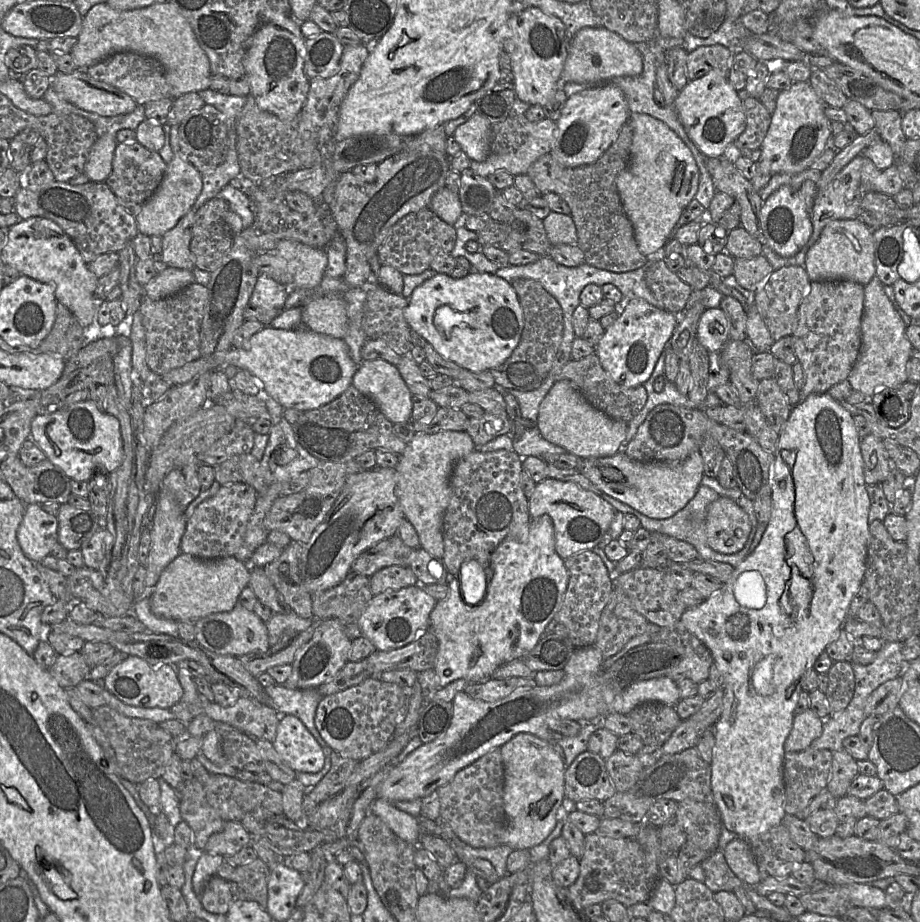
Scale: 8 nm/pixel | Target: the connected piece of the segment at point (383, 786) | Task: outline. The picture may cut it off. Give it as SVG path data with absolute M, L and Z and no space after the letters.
M594 646L577 648L565 665L564 677L559 683L522 687L494 702L475 700L464 691L459 691L452 700L453 716L448 730L435 740L423 743L392 767L378 787L377 798L395 803L429 796L450 782L458 771L492 749L500 748L519 733L529 733L549 742L563 760L563 750L552 739L549 719L570 719L582 724L601 720L611 713L627 715L646 702L660 702L669 706L679 702L678 685L666 676L637 682L622 693L615 694L602 677L604 660L601 651Z

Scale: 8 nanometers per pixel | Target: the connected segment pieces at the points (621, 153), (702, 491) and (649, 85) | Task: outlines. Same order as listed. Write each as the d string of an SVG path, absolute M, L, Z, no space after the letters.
M628 120L616 140L594 163L567 167L548 153L536 160L527 172L540 194L556 193L570 207L577 231L577 245L584 254L584 261L612 272L629 272L647 263L647 257L638 248L633 225L624 211L616 185L618 174L630 160L632 136L633 128Z
M700 485L697 489L695 496L686 504L684 508L679 510L672 517L667 519L654 519L649 518L642 513L638 512L634 508L616 500L615 498L607 495L603 491L600 492L600 496L603 500L607 501L611 504L616 511L619 511L623 514L632 514L637 517L641 523L641 526L647 529L649 532L657 532L661 534L665 534L671 536L677 540L687 542L691 544L698 552L700 558L705 561L716 561L721 563L726 563L731 565L734 569L749 555L749 548L755 536L755 532L757 527L753 527L751 519L749 519L751 524L751 532L747 539L745 546L735 554L722 554L717 551L714 551L707 544L706 538L706 515L707 515L707 507L710 503L718 499L719 495L713 489Z
M639 42L639 43L632 43L635 44L638 51L640 52L642 59L643 59L643 71L639 76L620 76L615 77L611 81L606 82L612 82L613 84L617 85L623 92L623 94L626 97L628 107L630 110L630 113L644 113L649 114L661 121L663 121L669 128L671 128L682 140L683 142L692 149L692 154L694 157L699 156L698 154L702 154L699 149L696 147L696 145L691 141L689 136L687 135L684 126L682 125L674 107L670 106L661 106L659 105L655 99L654 99L654 89L656 87L656 69L657 69L657 58L656 55L652 52L649 42Z

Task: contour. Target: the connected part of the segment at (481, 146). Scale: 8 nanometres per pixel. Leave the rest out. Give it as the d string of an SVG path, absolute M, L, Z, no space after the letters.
M478 113L459 125L453 136L473 161L484 161L489 155L492 142L492 124Z

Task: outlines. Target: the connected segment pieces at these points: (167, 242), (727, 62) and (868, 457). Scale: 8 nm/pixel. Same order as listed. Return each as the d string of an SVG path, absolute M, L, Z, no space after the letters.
M190 209L177 224L162 237L161 256L168 267L193 270L195 257L190 250L192 227L198 209Z
M722 44L699 46L688 53L686 74L689 80L698 79L712 69L719 69L728 78L733 63L733 55L728 47Z
M870 433L861 438L860 449L864 462L865 483L881 485L893 467L884 448L883 440Z

